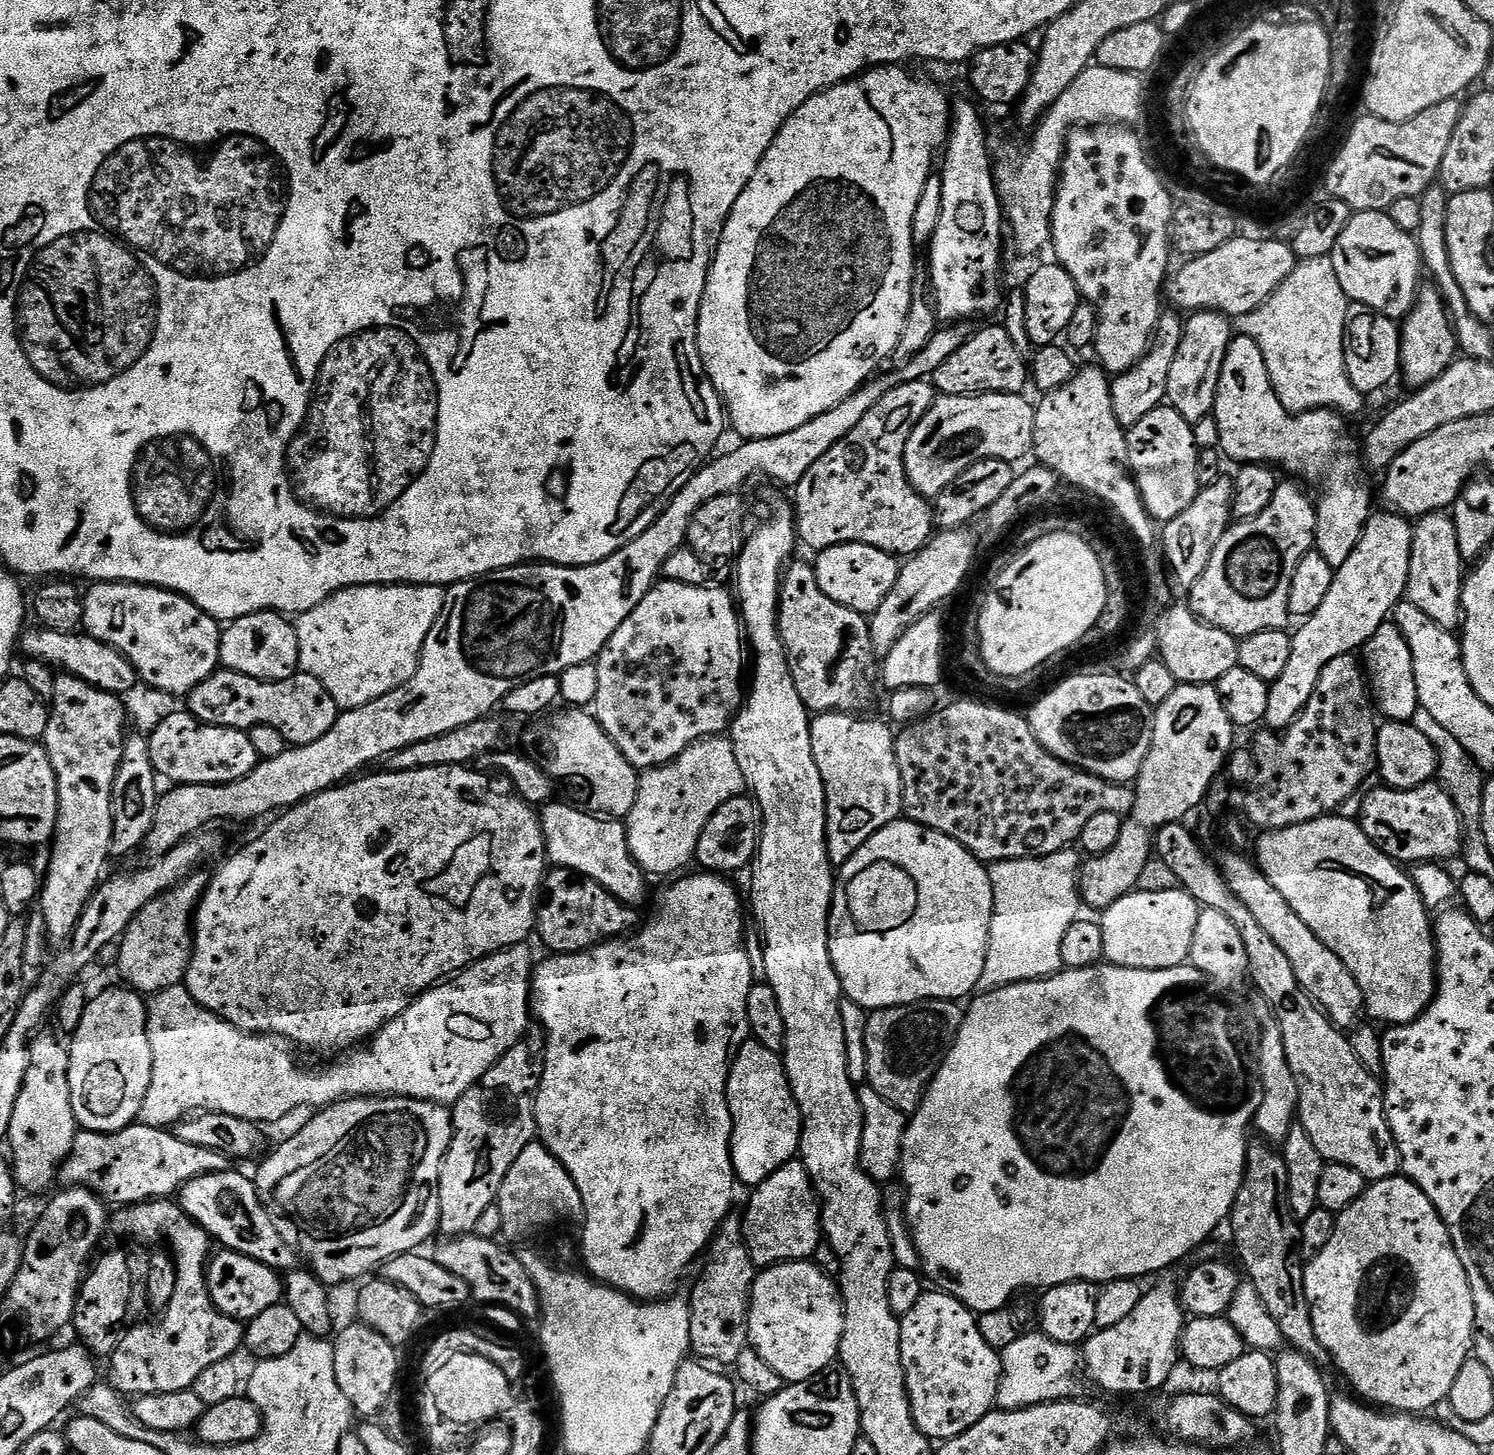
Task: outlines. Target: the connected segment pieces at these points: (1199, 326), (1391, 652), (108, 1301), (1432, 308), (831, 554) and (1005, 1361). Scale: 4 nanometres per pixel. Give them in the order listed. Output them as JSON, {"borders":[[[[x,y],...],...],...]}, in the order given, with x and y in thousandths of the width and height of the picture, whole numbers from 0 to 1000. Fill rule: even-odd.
{"borders":[[[[799,214],[793,220],[791,235],[788,238],[788,243],[786,243],[786,252],[783,252],[780,278],[791,285],[795,291],[801,291],[805,290],[805,287],[812,285],[818,249],[821,249],[825,233],[825,221],[817,214]]],[[[926,428],[916,439],[916,442],[912,446],[912,458],[922,490],[927,496],[944,496],[945,491],[950,486],[949,472],[946,465],[946,453],[944,452],[942,438],[933,428]]],[[[72,860],[54,879],[51,890],[48,912],[64,929],[74,930],[76,926],[75,915],[86,904],[86,893],[88,891],[88,874],[86,866],[80,860]]],[[[960,197],[951,197],[948,201],[946,210],[939,218],[937,225],[937,252],[938,258],[945,263],[945,265],[956,264],[963,260],[975,247],[976,237],[975,228],[972,226],[972,219],[964,201]]],[[[579,374],[556,375],[553,378],[546,380],[545,390],[546,399],[550,408],[576,422],[585,421],[588,419],[588,416],[590,416],[593,408],[596,408],[603,391],[600,383]]],[[[683,917],[669,929],[669,952],[667,968],[679,969],[699,965],[703,962],[714,962],[718,959],[717,948],[722,943],[722,929],[718,924],[705,922],[702,918]]]]}

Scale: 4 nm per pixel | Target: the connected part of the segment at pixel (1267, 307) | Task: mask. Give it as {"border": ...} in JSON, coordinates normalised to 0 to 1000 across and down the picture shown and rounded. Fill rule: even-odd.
{"border":[[[886,176],[869,179],[858,197],[855,197],[842,213],[837,213],[837,216],[829,218],[829,230],[838,232],[842,241],[845,241],[855,276],[862,283],[869,285],[879,283],[881,280],[890,280],[904,287],[912,282],[914,270],[910,269],[901,257],[900,225],[902,223],[903,216],[904,207],[898,199],[898,194],[896,194],[896,188],[893,188],[893,180],[891,176]]]}

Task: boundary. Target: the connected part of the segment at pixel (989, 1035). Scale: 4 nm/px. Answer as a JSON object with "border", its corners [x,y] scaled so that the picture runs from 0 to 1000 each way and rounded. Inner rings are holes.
{"border":[[[737,661],[731,665],[712,665],[706,671],[700,671],[698,674],[687,674],[681,676],[675,676],[673,679],[667,679],[664,682],[654,684],[650,688],[651,690],[645,696],[645,702],[643,703],[639,719],[635,722],[635,726],[632,728],[631,733],[627,736],[627,740],[622,745],[620,751],[618,751],[618,755],[616,756],[615,762],[610,765],[608,775],[605,778],[605,790],[602,794],[602,805],[604,806],[604,816],[606,820],[608,843],[610,845],[610,850],[616,863],[618,876],[622,880],[624,879],[627,882],[624,883],[629,887],[635,888],[637,891],[644,894],[647,899],[657,903],[671,900],[675,896],[674,893],[682,885],[698,887],[705,885],[707,882],[713,882],[717,880],[729,881],[760,880],[764,878],[763,877],[768,877],[770,874],[776,874],[778,871],[788,868],[792,863],[797,863],[803,855],[807,854],[809,849],[819,838],[820,841],[824,836],[827,821],[831,815],[833,799],[837,786],[837,781],[830,781],[830,775],[835,775],[833,773],[833,769],[829,770],[828,773],[821,773],[819,770],[811,770],[811,767],[806,767],[806,764],[801,764],[801,762],[795,762],[795,759],[793,759],[793,756],[790,756],[790,753],[787,753],[787,751],[784,751],[784,748],[782,748],[782,742],[779,742],[779,737],[776,737],[776,731],[774,731],[774,725],[771,723],[771,704],[768,702],[768,693],[771,693],[771,687],[774,687],[774,685],[776,685],[776,682],[779,682],[779,679],[784,679],[784,676],[805,677],[807,674],[806,669],[797,664],[778,665],[778,667],[762,667],[761,665],[752,665],[748,663]]]}

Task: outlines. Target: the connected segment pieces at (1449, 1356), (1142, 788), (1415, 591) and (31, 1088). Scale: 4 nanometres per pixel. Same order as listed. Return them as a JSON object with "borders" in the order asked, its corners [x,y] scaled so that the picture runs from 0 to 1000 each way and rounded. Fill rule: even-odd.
{"borders":[[[[935,807],[916,813],[913,819],[901,832],[894,836],[893,848],[890,848],[890,854],[885,856],[882,863],[878,864],[873,869],[873,883],[874,892],[877,895],[877,903],[880,909],[880,917],[885,925],[892,932],[892,937],[897,940],[897,943],[906,951],[907,959],[934,972],[956,972],[958,968],[961,968],[969,963],[971,955],[974,951],[980,937],[986,931],[985,918],[989,918],[988,898],[987,889],[984,884],[984,878],[981,876],[981,870],[979,870],[977,860],[973,856],[972,849],[969,847],[966,837],[963,834],[960,826],[954,823],[954,821],[939,807]]],[[[788,469],[786,477],[780,480],[772,488],[771,493],[771,509],[770,515],[767,518],[767,524],[764,526],[762,533],[759,537],[760,551],[757,559],[752,564],[751,573],[748,573],[748,579],[746,579],[744,584],[740,587],[732,588],[724,596],[722,603],[723,617],[726,622],[728,621],[734,625],[742,624],[748,617],[760,611],[762,603],[764,601],[764,595],[772,590],[772,575],[774,572],[781,566],[790,566],[798,557],[805,553],[806,546],[811,539],[817,533],[821,523],[825,516],[825,503],[826,498],[823,493],[821,493],[821,488],[818,481],[815,480],[813,472],[811,470],[790,470]]],[[[969,351],[959,352],[947,358],[944,375],[944,395],[941,412],[952,419],[958,427],[974,435],[979,429],[980,417],[977,412],[980,408],[981,386],[976,378],[976,367]]],[[[26,712],[21,715],[22,733],[20,729],[20,732],[17,733],[15,745],[10,756],[3,781],[11,816],[19,821],[25,821],[35,811],[37,812],[40,800],[48,792],[48,784],[52,777],[47,760],[46,722],[42,718],[37,718],[36,713]]]]}

